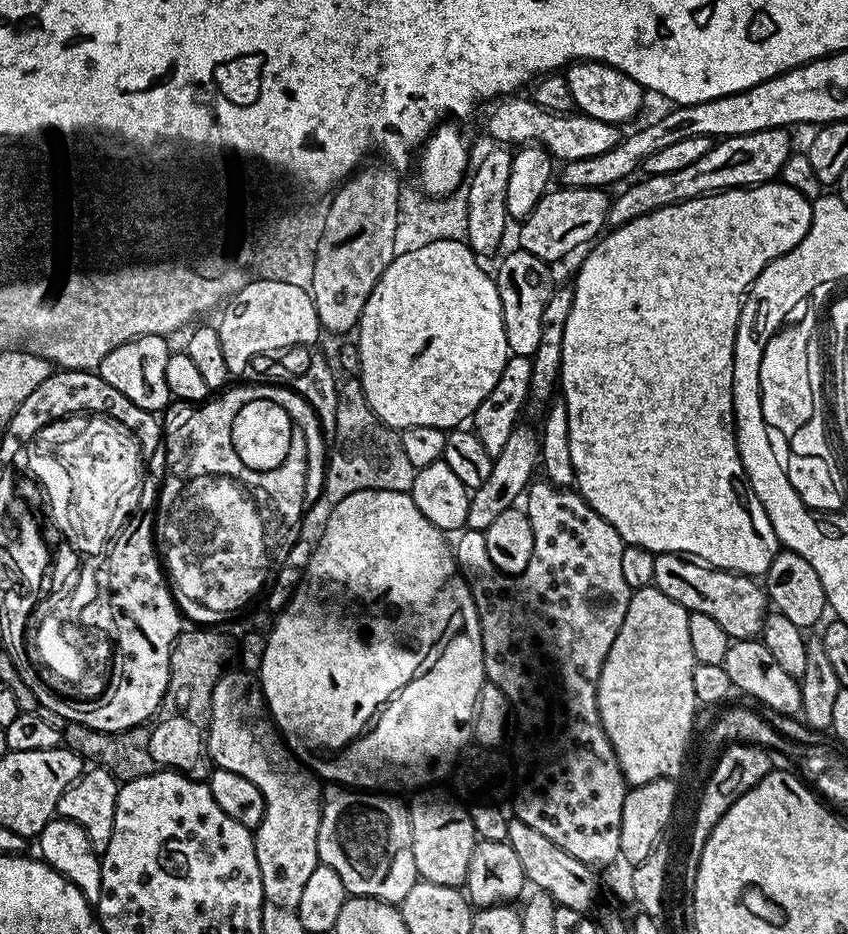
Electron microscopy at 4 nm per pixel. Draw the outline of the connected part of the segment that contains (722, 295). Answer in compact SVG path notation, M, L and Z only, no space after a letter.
M783 183L777 186L777 188L772 187L776 186L757 184L754 188L730 188L727 192L714 192L703 196L695 196L693 200L684 200L681 204L671 204L665 208L654 210L645 216L634 218L630 222L613 227L611 229L612 233L609 231L607 234L601 235L587 249L587 252L589 251L588 257L581 262L580 269L576 272L576 284L573 283L571 285L572 293L574 294L574 306L570 306L570 318L566 318L566 334L562 334L562 362L560 363L560 383L558 385L559 391L562 393L562 399L566 402L566 414L570 422L570 459L574 461L574 474L576 475L575 491L583 496L584 501L599 516L606 518L606 522L610 522L610 526L614 526L614 530L618 530L618 534L623 538L625 545L642 546L646 550L657 554L661 552L679 552L713 568L722 568L726 572L738 572L741 576L750 576L753 578L763 577L767 573L772 560L777 554L778 541L774 534L774 526L770 526L770 518L766 514L766 510L762 510L762 502L758 502L754 490L748 485L744 474L744 467L740 461L740 451L736 445L736 430L732 410L736 331L738 330L738 322L740 321L740 311L744 308L744 298L748 295L748 290L752 287L753 282L758 278L758 274L762 274L762 270L769 262L777 260L782 254L786 254L791 248L798 246L798 242L802 242L802 238L812 221L812 200L809 197L798 194L798 190L794 190Z

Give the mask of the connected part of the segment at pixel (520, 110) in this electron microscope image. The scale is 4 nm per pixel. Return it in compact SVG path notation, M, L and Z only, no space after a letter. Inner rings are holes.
M513 94L509 97L501 97L489 105L490 110L486 114L484 126L497 143L511 144L510 142L514 142L516 146L539 145L545 148L555 161L565 164L600 156L600 154L616 147L623 140L624 134L619 125L604 123L600 119L590 118L580 112L557 113L546 111L545 108L538 106L529 97L522 97Z

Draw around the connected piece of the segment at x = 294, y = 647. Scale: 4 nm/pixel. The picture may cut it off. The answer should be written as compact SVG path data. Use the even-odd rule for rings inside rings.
M362 490L361 492L350 494L346 498L342 498L342 502L331 505L329 512L332 513L325 518L324 524L322 520L322 527L319 529L316 537L316 546L312 549L312 557L308 559L308 567L303 569L302 583L293 592L292 599L288 601L287 608L283 609L277 615L280 617L277 620L275 617L274 623L267 633L266 654L262 654L262 662L260 663L258 673L258 683L260 691L264 693L264 703L268 706L268 714L272 718L272 723L275 724L276 730L280 733L284 743L294 753L295 759L311 769L317 777L323 778L325 776L326 779L332 780L328 782L335 782L340 786L355 786L360 790L384 790L387 789L384 788L387 784L420 784L435 768L446 767L459 754L460 747L467 740L471 741L473 739L472 719L476 717L478 694L480 693L481 686L486 682L486 677L484 674L484 651L482 650L480 619L476 613L476 603L472 597L472 588L467 579L462 575L460 567L456 564L456 554L449 537L441 532L440 529L436 528L434 522L430 522L430 518L426 518L426 514L422 514L422 510L418 510L414 498L409 493L395 492L394 490Z

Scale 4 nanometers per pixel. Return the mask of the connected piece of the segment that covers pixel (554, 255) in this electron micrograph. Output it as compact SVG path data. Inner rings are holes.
M557 187L557 192L548 190L525 217L520 228L519 247L534 254L534 258L555 262L571 254L575 248L591 245L605 231L608 224L610 196L603 187L568 188Z

